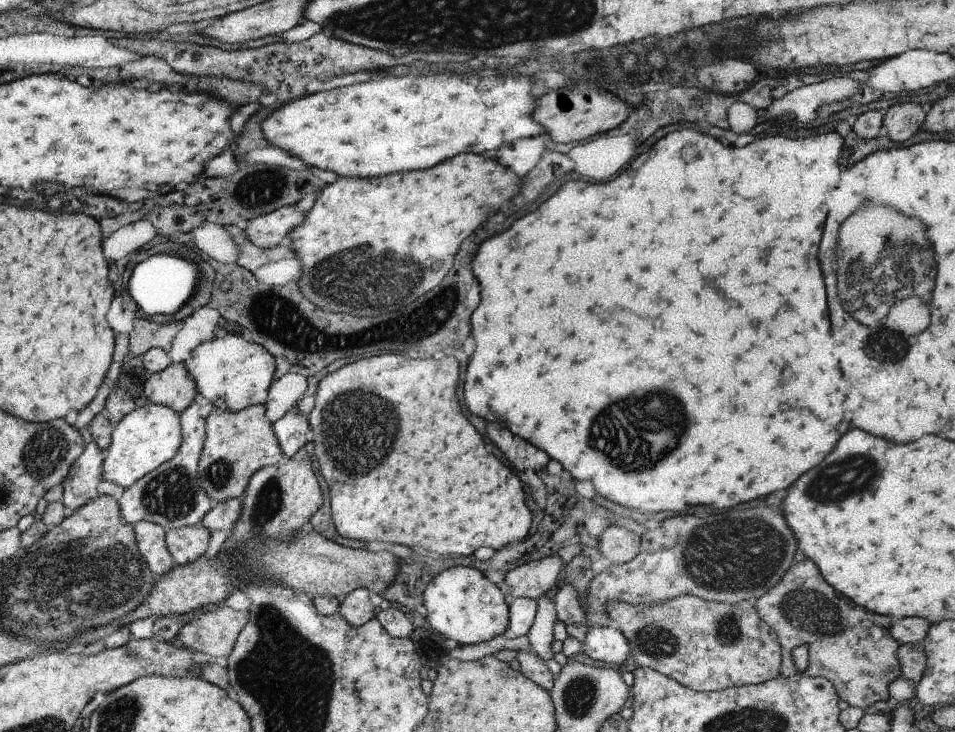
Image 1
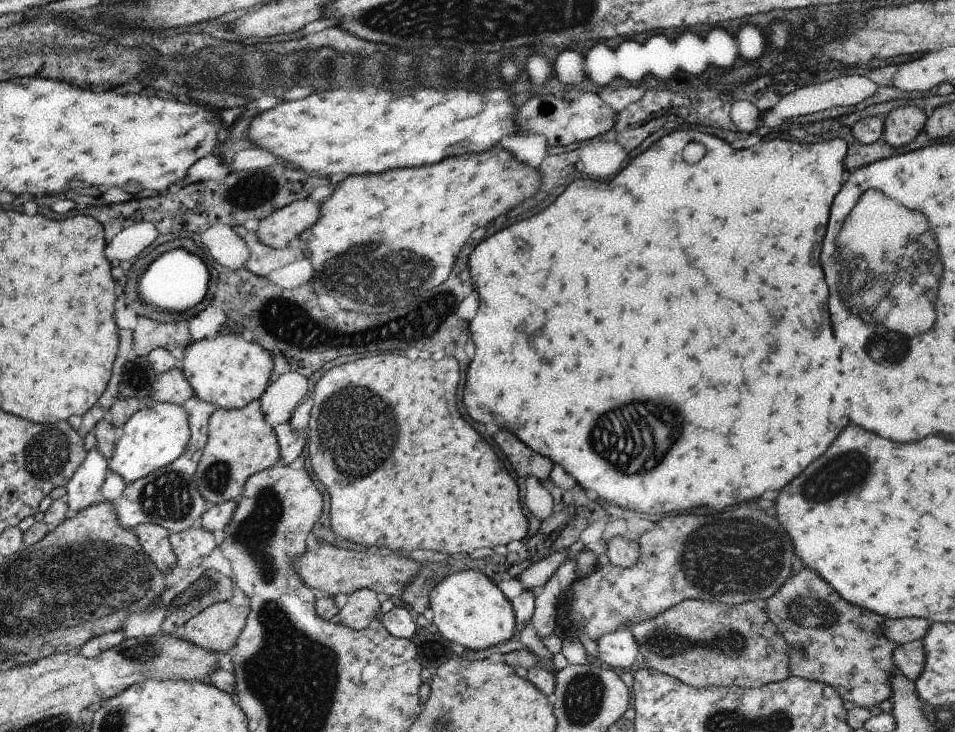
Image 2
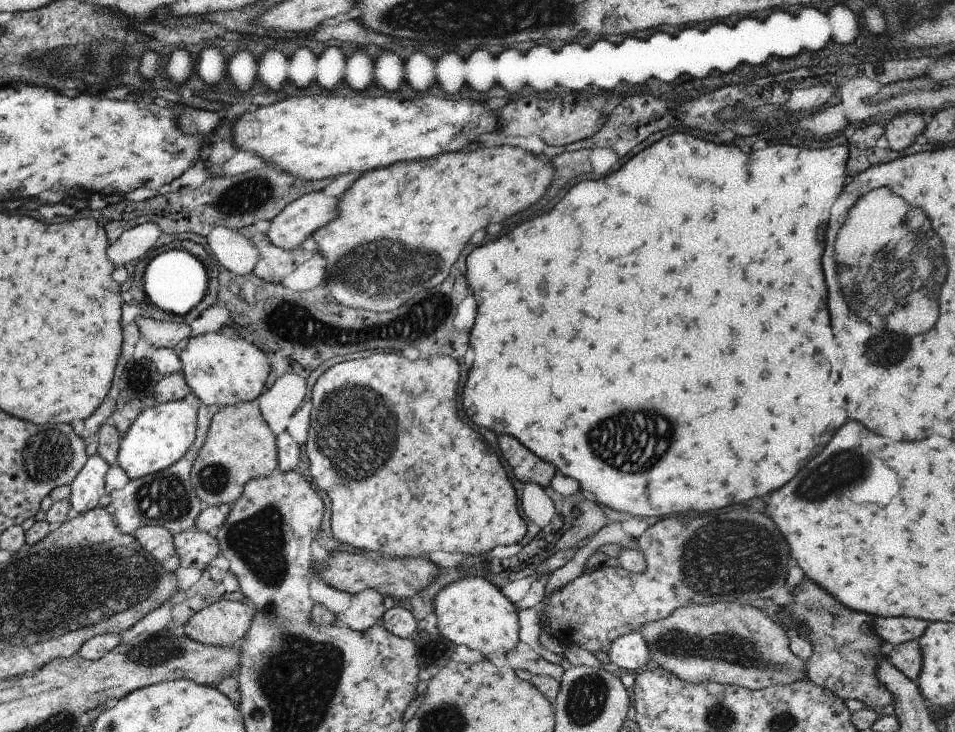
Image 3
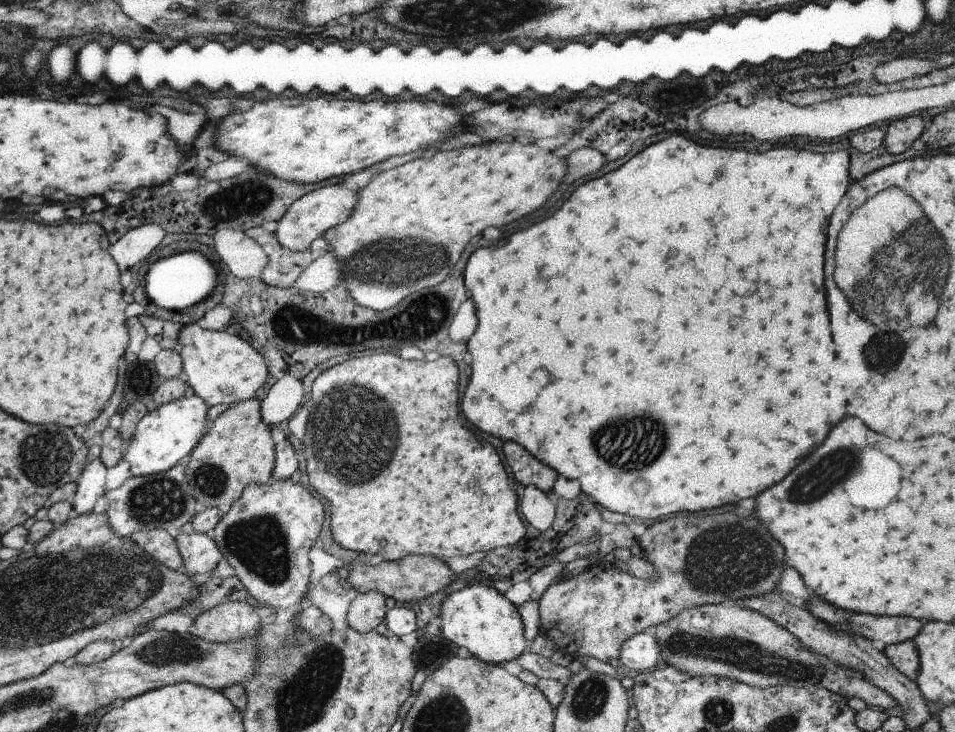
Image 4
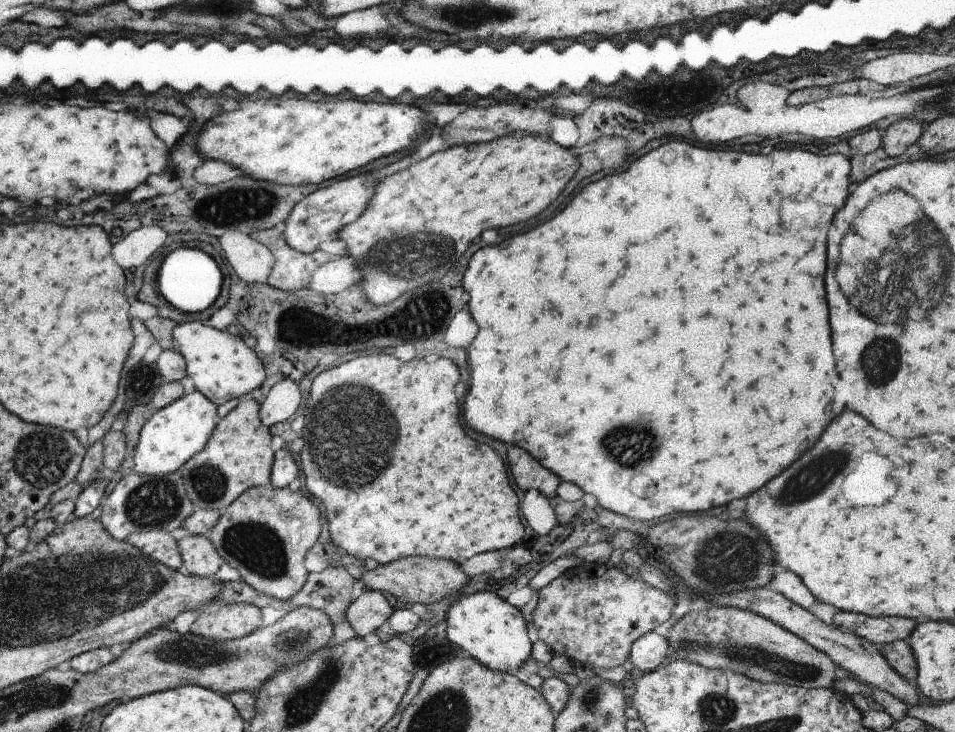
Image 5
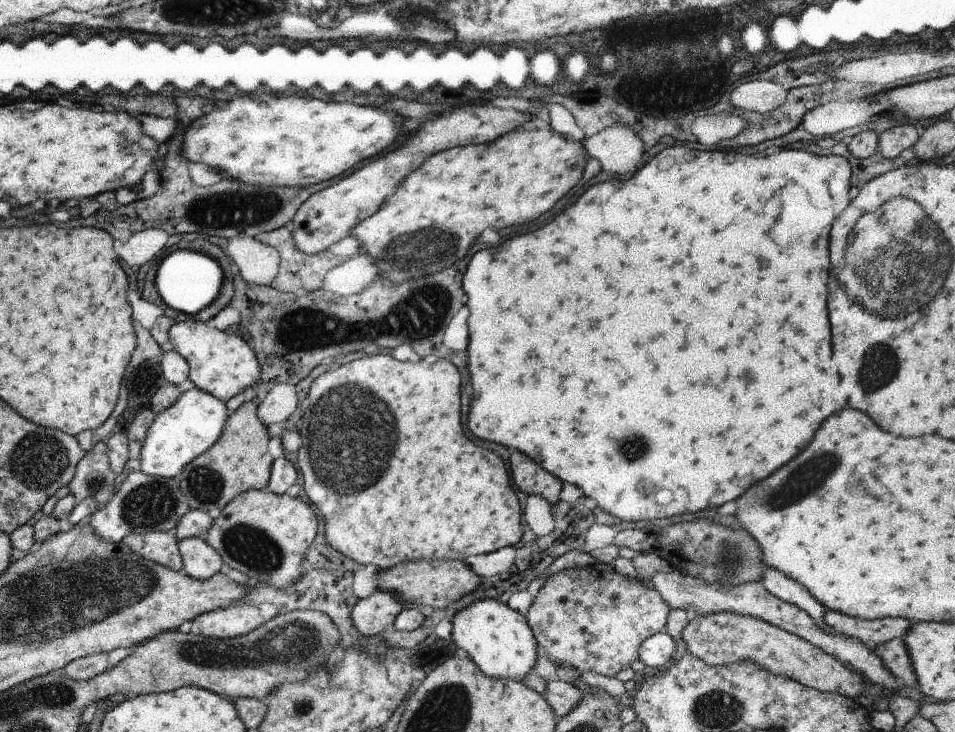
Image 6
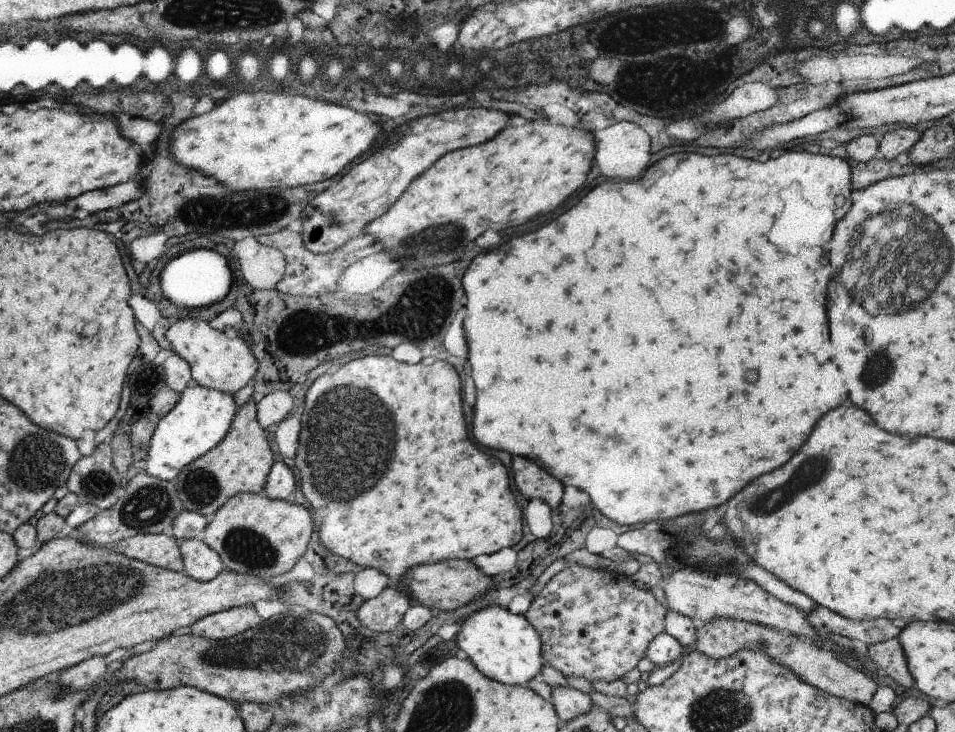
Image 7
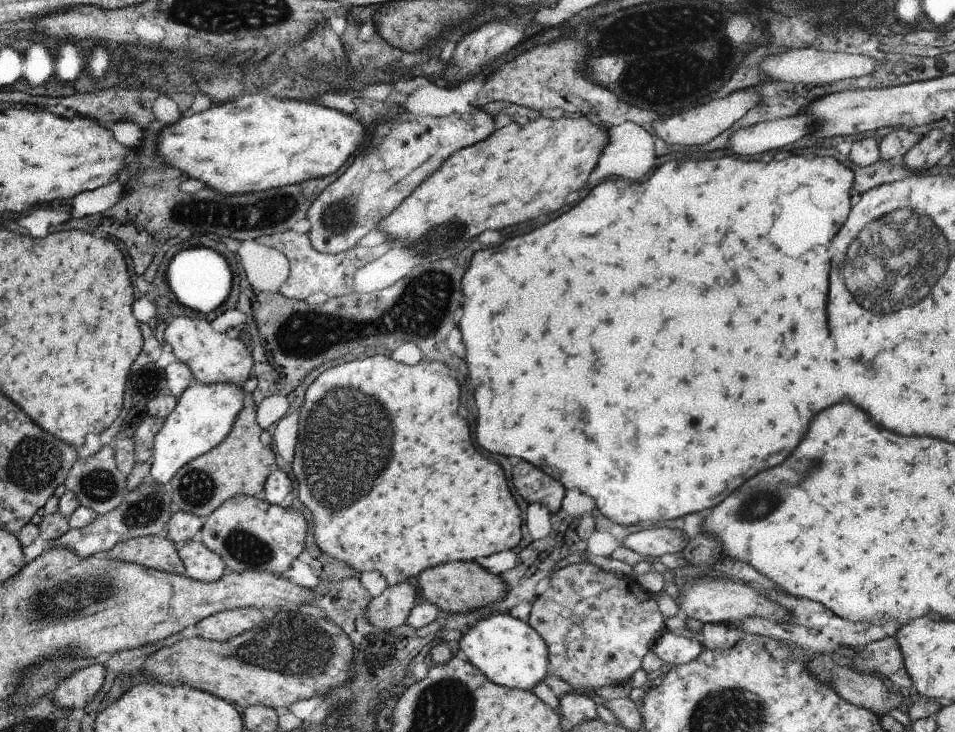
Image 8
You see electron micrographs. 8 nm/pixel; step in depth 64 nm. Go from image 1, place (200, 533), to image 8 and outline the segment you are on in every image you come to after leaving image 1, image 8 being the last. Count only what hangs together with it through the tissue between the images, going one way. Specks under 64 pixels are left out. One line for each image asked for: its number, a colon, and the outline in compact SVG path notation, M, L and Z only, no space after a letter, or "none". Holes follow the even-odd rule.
2: M193 526L179 534L169 534L169 544L177 558L177 566L181 570L189 570L197 568L213 548L213 534L201 526Z
3: M201 530L173 534L173 546L179 556L179 568L209 568L209 560L221 552L219 540L213 534Z
4: M177 534L175 538L179 556L183 560L183 572L187 574L209 574L215 570L217 562L223 558L211 534Z
5: M185 536L177 542L177 548L183 560L183 572L189 576L211 578L225 562L207 536Z
6: M185 538L177 542L183 560L183 574L195 580L209 580L225 564L221 556L203 538Z
7: M201 538L179 542L179 554L183 560L183 572L197 582L209 582L223 572L219 554Z
8: M199 538L177 546L177 554L185 566L187 578L211 584L223 576L225 562L215 552L211 552L205 544L201 544Z

